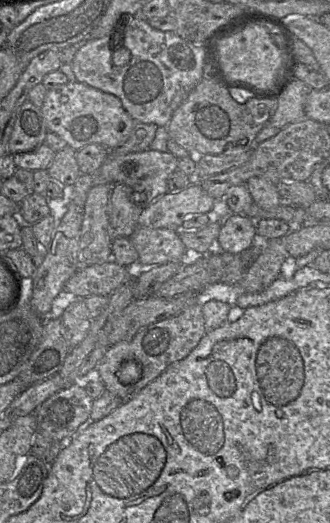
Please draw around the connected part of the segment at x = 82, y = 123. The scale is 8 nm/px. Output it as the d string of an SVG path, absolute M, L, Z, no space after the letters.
M80 82L48 89L41 113L48 132L59 136L75 151L88 144L100 144L113 150L129 138L135 126L135 120L124 110L119 98Z

